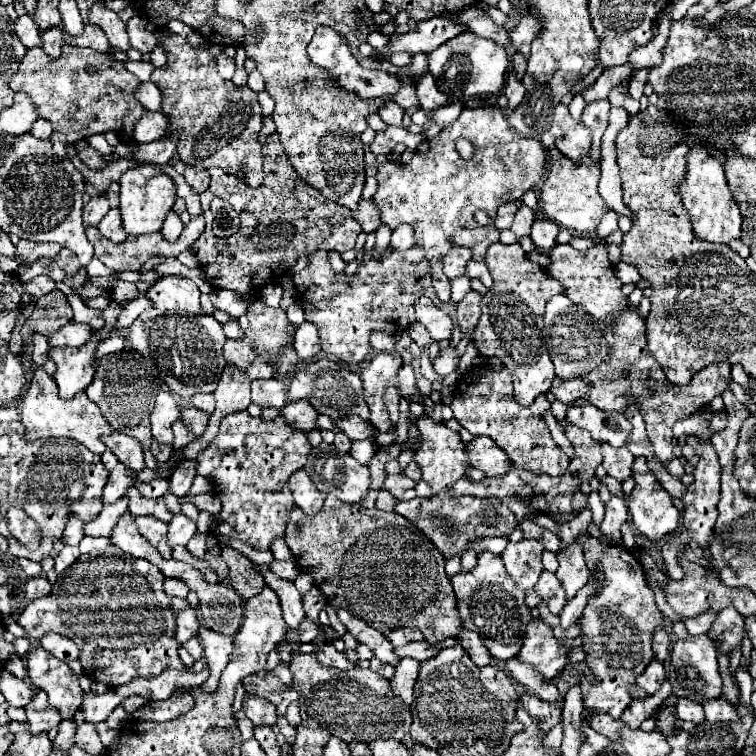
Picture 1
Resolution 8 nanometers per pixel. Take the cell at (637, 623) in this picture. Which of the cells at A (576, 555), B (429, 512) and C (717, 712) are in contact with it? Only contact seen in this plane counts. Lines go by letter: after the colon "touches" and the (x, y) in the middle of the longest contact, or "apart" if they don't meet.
A: touches (584, 559)
B: apart
C: apart

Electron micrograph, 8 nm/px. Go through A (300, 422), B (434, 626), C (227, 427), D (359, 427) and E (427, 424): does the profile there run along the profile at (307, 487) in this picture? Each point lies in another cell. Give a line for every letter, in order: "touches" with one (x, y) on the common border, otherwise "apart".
A: apart
B: touches (307, 513)
C: touches (289, 487)
D: apart
E: apart

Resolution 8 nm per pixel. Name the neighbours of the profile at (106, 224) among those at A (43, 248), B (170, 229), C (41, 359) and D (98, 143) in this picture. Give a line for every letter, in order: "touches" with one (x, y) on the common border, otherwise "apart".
A: apart
B: apart
C: apart
D: apart

